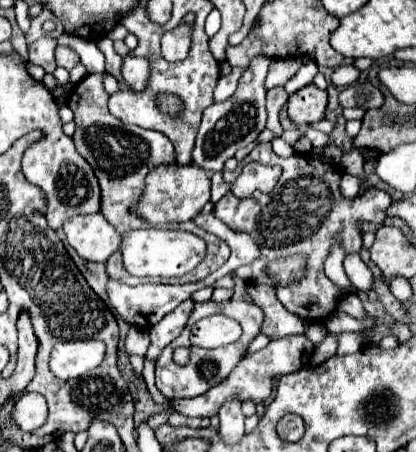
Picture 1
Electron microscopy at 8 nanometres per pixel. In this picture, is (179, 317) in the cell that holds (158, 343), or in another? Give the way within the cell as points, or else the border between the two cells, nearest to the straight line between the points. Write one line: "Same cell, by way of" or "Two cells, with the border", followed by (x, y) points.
Same cell, by way of (162, 333)

